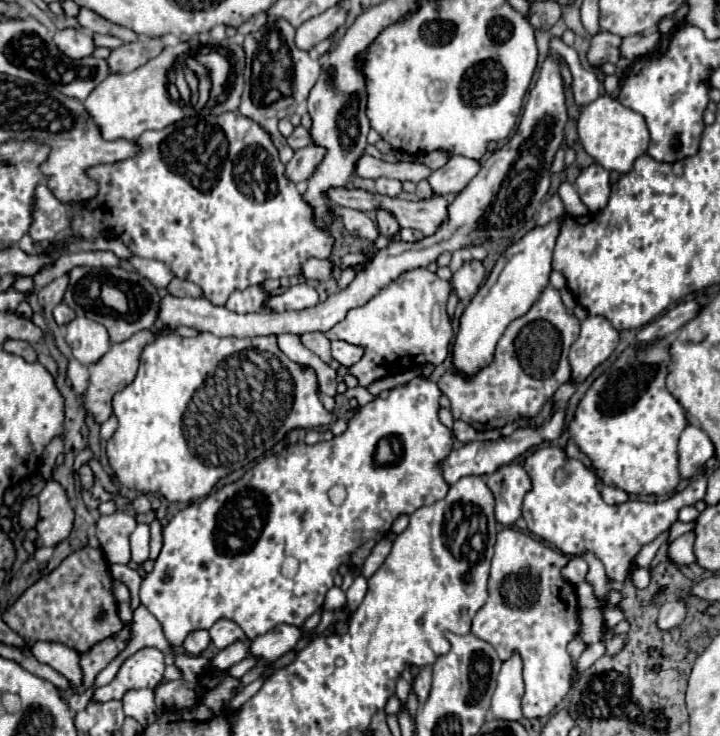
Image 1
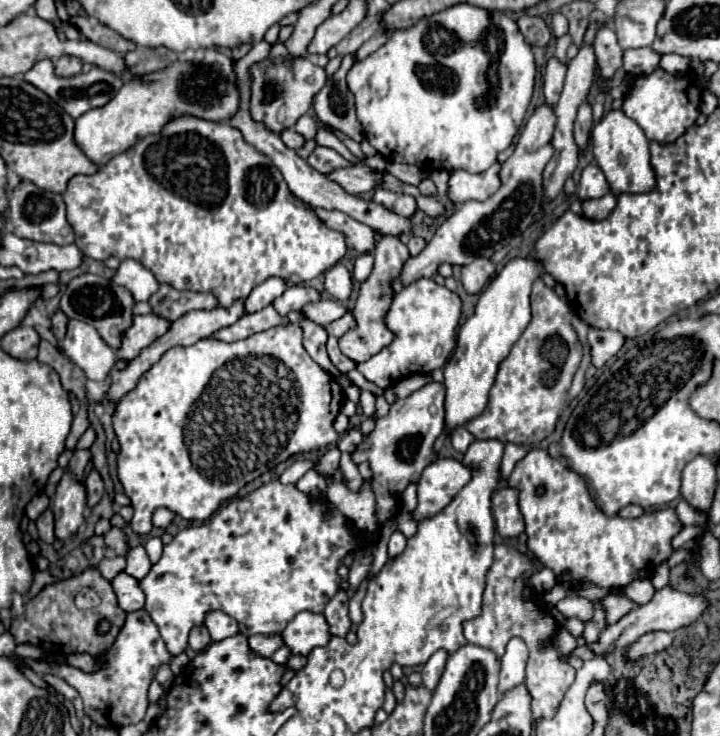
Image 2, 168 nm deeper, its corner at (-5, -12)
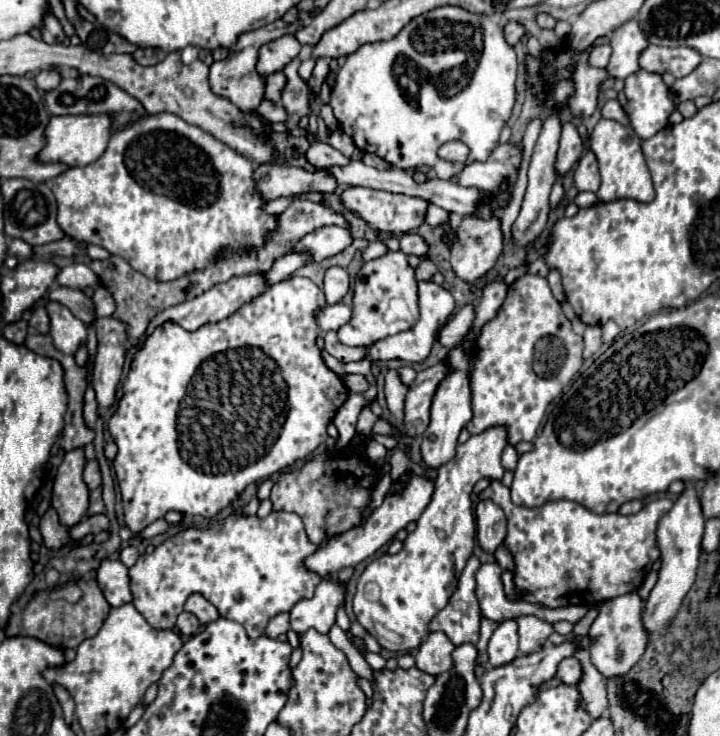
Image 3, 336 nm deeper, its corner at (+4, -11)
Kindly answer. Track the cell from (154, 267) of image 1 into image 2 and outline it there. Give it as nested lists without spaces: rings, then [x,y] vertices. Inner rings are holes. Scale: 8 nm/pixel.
[[[124,260],[112,276],[112,282],[118,286],[124,286],[136,302],[146,302],[156,290],[158,282],[150,270],[146,270],[142,264],[136,260]]]

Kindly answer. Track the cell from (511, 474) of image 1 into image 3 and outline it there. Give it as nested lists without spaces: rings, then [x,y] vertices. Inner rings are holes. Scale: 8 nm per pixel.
[[[479,501],[475,509],[477,519],[477,541],[487,551],[493,553],[507,535],[507,519],[499,505],[493,501]]]

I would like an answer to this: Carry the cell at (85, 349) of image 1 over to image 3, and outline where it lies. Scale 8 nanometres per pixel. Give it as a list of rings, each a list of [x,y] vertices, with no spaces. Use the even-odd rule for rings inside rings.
[[[49,301],[47,311],[51,317],[51,337],[53,345],[67,353],[75,355],[81,347],[87,345],[87,327],[67,307],[61,307],[59,303]]]

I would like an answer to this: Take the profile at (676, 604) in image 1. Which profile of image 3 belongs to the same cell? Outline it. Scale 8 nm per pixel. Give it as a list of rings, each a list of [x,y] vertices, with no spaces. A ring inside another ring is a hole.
[[[635,591],[619,595],[617,599],[609,599],[601,603],[599,615],[593,621],[589,635],[597,635],[597,647],[593,647],[591,653],[591,663],[595,659],[595,667],[603,673],[603,677],[617,677],[625,675],[645,653],[647,643],[649,643],[649,633],[643,625],[641,619],[641,605],[635,605],[633,599],[641,599]]]

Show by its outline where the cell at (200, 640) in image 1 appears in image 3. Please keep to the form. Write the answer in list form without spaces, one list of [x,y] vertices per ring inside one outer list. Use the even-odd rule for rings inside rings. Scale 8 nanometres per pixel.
[[[183,611],[179,615],[179,619],[177,619],[177,629],[179,629],[181,635],[191,637],[191,635],[195,635],[199,631],[199,621],[197,621],[195,615],[189,615],[187,611]]]

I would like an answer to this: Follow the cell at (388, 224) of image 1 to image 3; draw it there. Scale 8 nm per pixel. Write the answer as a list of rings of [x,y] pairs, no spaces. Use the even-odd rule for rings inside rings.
[[[387,251],[383,257],[365,263],[357,273],[353,285],[353,315],[351,321],[337,331],[337,335],[343,345],[369,347],[379,339],[411,329],[417,319],[419,319],[419,309],[417,309],[415,271],[413,267],[409,267],[407,255],[403,251]],[[393,299],[405,301],[409,311],[389,311]]]

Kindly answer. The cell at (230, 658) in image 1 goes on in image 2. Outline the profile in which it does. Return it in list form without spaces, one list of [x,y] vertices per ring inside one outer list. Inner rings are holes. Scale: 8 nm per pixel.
[[[282,634],[278,636],[250,636],[250,648],[252,652],[260,656],[272,656],[282,646]]]

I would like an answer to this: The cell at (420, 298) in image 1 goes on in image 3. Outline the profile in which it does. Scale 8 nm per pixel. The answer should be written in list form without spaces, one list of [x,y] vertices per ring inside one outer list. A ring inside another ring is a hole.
[[[419,281],[419,311],[421,311],[419,321],[409,331],[405,331],[405,333],[387,337],[385,341],[379,341],[379,343],[373,343],[365,357],[371,363],[393,361],[393,359],[401,359],[401,361],[409,361],[409,363],[425,361],[429,357],[435,341],[437,341],[435,339],[437,329],[447,323],[447,319],[451,317],[453,309],[455,309],[455,301],[453,301],[453,295],[447,289],[443,289],[441,285],[437,285],[433,281]]]

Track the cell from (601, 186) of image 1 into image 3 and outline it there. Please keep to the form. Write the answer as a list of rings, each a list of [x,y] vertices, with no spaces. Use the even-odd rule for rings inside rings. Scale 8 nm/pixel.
[[[587,151],[579,163],[577,163],[577,169],[575,169],[575,187],[579,191],[597,191],[599,189],[599,171],[597,171],[597,161],[595,161],[595,155],[591,151]]]

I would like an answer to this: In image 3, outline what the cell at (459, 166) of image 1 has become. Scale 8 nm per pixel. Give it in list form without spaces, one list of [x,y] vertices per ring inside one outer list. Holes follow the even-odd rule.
[[[511,143],[499,145],[485,163],[465,165],[465,169],[453,179],[453,183],[463,187],[477,187],[483,193],[493,193],[505,177],[515,183],[519,163],[521,147]]]

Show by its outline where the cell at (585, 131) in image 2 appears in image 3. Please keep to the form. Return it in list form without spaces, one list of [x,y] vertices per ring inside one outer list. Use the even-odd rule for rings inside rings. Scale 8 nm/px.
[[[565,123],[557,153],[557,173],[565,175],[579,161],[581,153],[583,153],[583,139],[577,133],[577,127],[573,123]]]

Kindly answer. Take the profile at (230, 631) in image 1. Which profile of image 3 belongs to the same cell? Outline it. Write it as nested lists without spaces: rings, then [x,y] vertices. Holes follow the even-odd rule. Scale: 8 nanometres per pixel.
[[[191,595],[185,603],[185,611],[193,613],[199,619],[201,625],[209,625],[209,623],[219,619],[219,611],[207,599],[203,599],[201,595]]]

